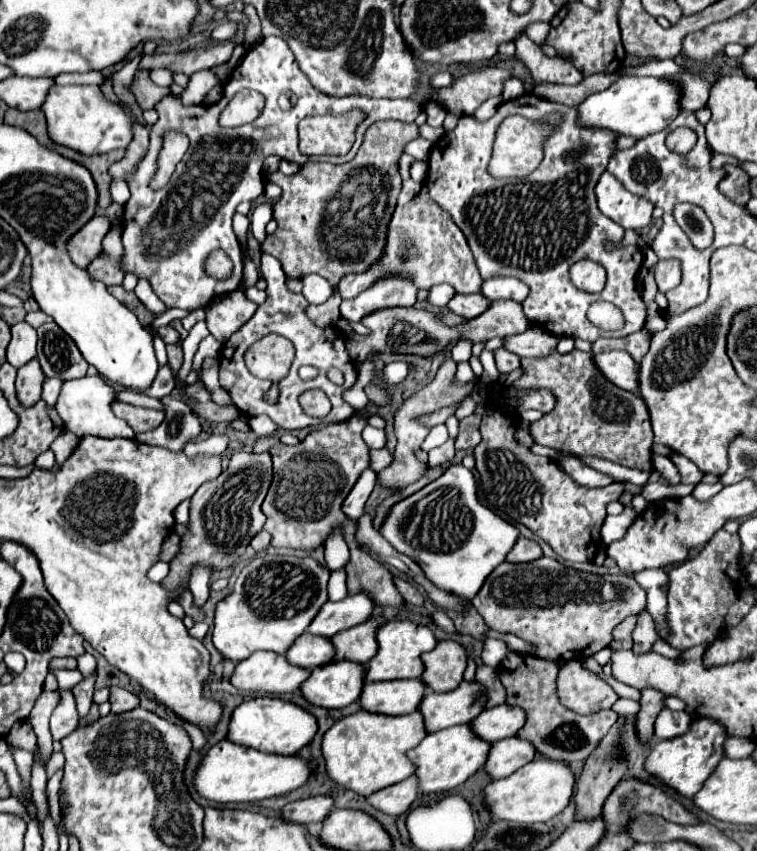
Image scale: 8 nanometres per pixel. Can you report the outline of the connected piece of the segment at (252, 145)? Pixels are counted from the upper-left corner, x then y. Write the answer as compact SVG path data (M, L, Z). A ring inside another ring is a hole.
M266 36L262 38L262 42L258 42L256 46L248 48L242 62L238 64L238 68L234 70L234 74L230 76L228 82L224 82L222 88L222 98L216 104L210 104L208 108L200 108L200 106L180 106L180 100L176 96L166 96L156 104L158 110L158 122L150 128L150 148L146 158L138 164L138 170L130 182L130 200L124 204L124 234L122 234L122 242L126 248L126 256L122 260L122 268L124 272L134 272L138 278L146 278L156 296L168 306L168 308L200 308L206 306L212 298L220 296L220 294L228 294L234 292L242 280L242 248L236 240L236 234L232 230L232 216L234 210L240 202L250 202L256 200L258 196L262 196L264 192L264 160L274 154L282 160L290 160L290 162L298 162L304 164L308 160L316 160L316 162L348 162L356 156L364 134L366 134L366 124L376 124L380 120L400 120L400 122L414 122L416 116L422 112L422 108L416 106L416 102L412 100L378 100L378 98L364 98L358 94L350 94L348 98L332 98L330 94L320 94L320 90L316 90L310 82L308 76L300 70L292 50L288 48L288 44L280 38L280 36ZM242 88L252 88L258 90L266 96L266 108L264 112L258 116L258 120L238 126L238 128L222 128L218 124L218 116L224 110L224 106L232 100L232 96L242 90ZM352 108L360 108L368 114L368 118L360 124L358 128L358 138L352 146L352 150L342 156L342 158L334 158L334 156L304 156L298 150L298 122L306 116L316 116L323 114L344 114ZM168 130L180 130L182 134L188 136L190 140L190 148L186 152L186 156L182 158L182 162L178 164L178 168L174 170L170 182L160 188L160 190L152 190L148 184L152 180L152 174L156 174L156 156L160 154L160 142L164 140L164 134L168 134ZM212 250L224 250L228 254L228 258L232 258L232 278L224 278L224 280L216 280L212 278L206 270L204 270L204 258L208 258L208 254Z

